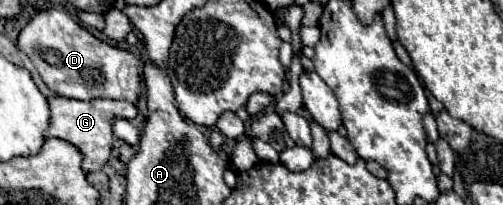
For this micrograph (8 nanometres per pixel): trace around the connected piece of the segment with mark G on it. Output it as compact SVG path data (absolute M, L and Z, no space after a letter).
M53 97L49 99L51 103L51 127L47 129L49 137L59 137L83 151L83 169L87 173L91 171L101 171L103 165L111 157L113 149L113 131L109 127L113 125L113 119L123 117L123 119L135 119L137 117L137 107L127 101L111 101L111 99L91 99L91 101L77 101L77 99L67 99L67 97Z

